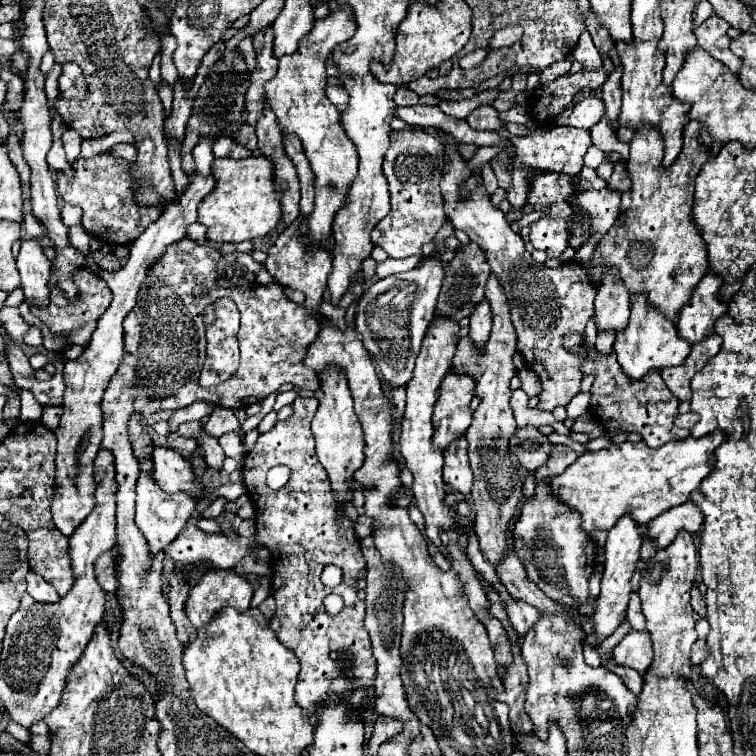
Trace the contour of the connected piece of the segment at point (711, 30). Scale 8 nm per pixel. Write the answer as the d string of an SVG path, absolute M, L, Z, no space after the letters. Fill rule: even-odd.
M712 15L710 19L706 19L702 25L698 25L694 29L694 35L698 39L698 45L710 53L714 59L722 61L730 71L738 73L742 67L742 59L736 57L734 53L730 53L730 37L726 35L726 31L730 29L728 21L724 21L718 15Z

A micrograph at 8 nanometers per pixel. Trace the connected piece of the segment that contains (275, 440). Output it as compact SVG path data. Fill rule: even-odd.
M298 397L294 401L294 413L284 419L278 421L268 433L260 435L254 449L250 451L250 455L244 459L244 467L242 467L242 477L244 477L244 485L250 493L252 503L256 505L256 535L246 539L246 537L226 537L226 535L218 535L218 533L204 533L200 531L194 523L188 523L182 533L178 533L176 541L170 543L170 549L166 549L166 555L178 563L184 565L202 565L208 563L210 567L216 569L226 569L226 567L234 567L246 553L246 549L252 543L260 543L264 545L270 553L270 567L272 567L272 595L276 599L276 613L270 619L272 629L276 631L278 639L292 649L298 659L300 659L300 675L298 675L298 685L296 685L296 701L310 713L310 723L316 725L316 701L320 701L326 695L332 695L334 691L350 691L350 685L354 687L354 691L350 691L350 699L348 703L358 711L366 709L366 695L374 685L374 677L376 677L376 659L372 655L372 643L368 637L368 631L364 627L364 601L358 599L356 593L356 581L358 581L358 573L364 569L364 557L360 553L360 541L354 537L352 533L352 525L346 519L336 519L336 499L334 499L334 491L330 489L330 479L326 469L322 469L316 451L314 451L314 435L310 431L310 421L314 417L318 409L318 401L314 397L306 399L306 397ZM276 465L286 465L292 469L290 481L274 491L266 485L266 473L276 467ZM326 565L338 565L342 569L342 583L334 589L322 585L320 575L324 571ZM336 593L344 599L344 609L338 615L328 615L326 609L322 607L322 601L326 595ZM348 649L350 657L354 659L352 669L348 669L348 677L342 677L338 663L334 659L330 659L330 655L334 651L342 651Z

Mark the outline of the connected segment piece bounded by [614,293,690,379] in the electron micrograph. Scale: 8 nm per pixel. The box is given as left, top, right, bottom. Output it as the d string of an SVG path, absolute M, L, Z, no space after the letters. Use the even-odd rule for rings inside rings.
M638 293L630 301L630 319L628 325L618 333L614 351L624 373L630 379L642 379L650 369L664 369L670 365L682 365L682 361L690 353L690 343L678 337L676 325L670 317L662 317L662 313L648 301L648 295Z

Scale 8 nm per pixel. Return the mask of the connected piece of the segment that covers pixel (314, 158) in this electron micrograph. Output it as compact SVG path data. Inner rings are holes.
M340 5L340 9L330 11L324 19L316 19L312 31L300 41L296 53L280 57L280 67L274 79L270 79L264 89L268 105L278 117L278 127L282 133L294 133L300 137L312 171L316 173L316 207L306 219L310 225L310 239L318 241L330 235L334 215L342 207L342 199L348 193L350 183L358 173L358 153L354 143L346 137L340 125L338 109L326 99L326 59L336 45L348 41L354 35L354 21L350 5ZM334 183L334 189L330 189Z

